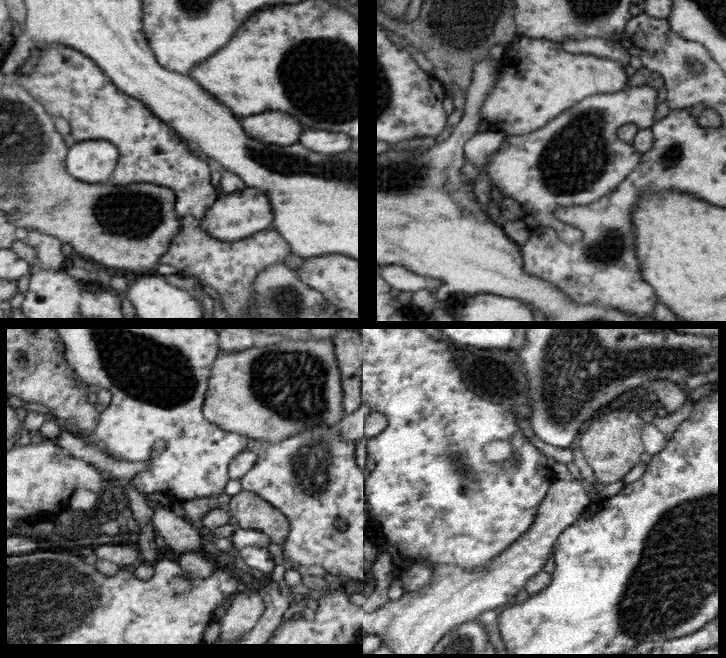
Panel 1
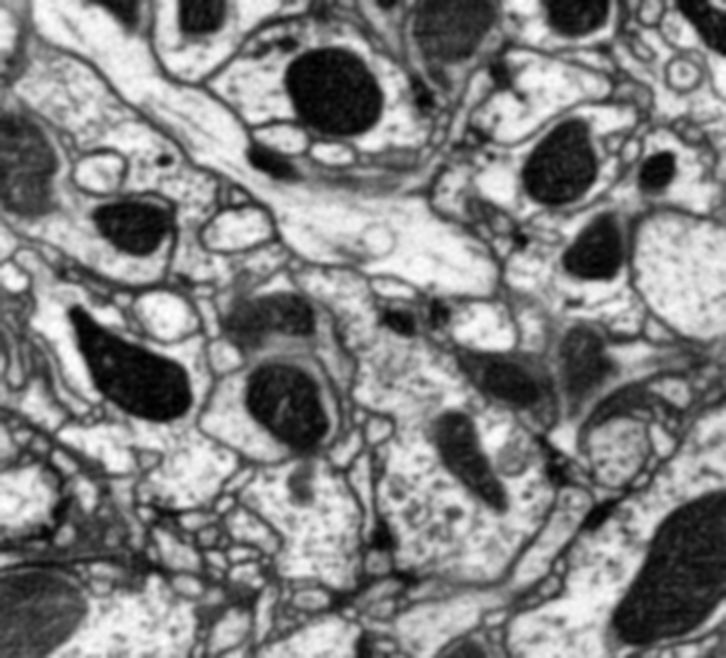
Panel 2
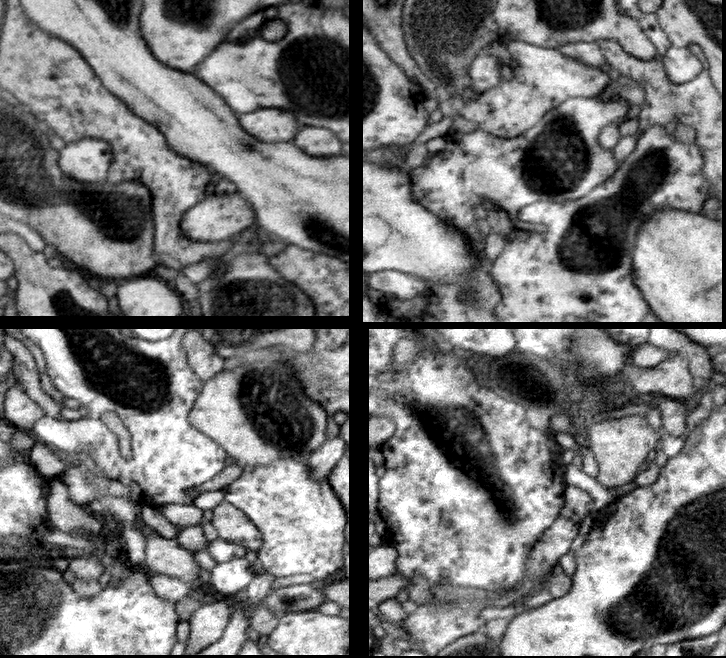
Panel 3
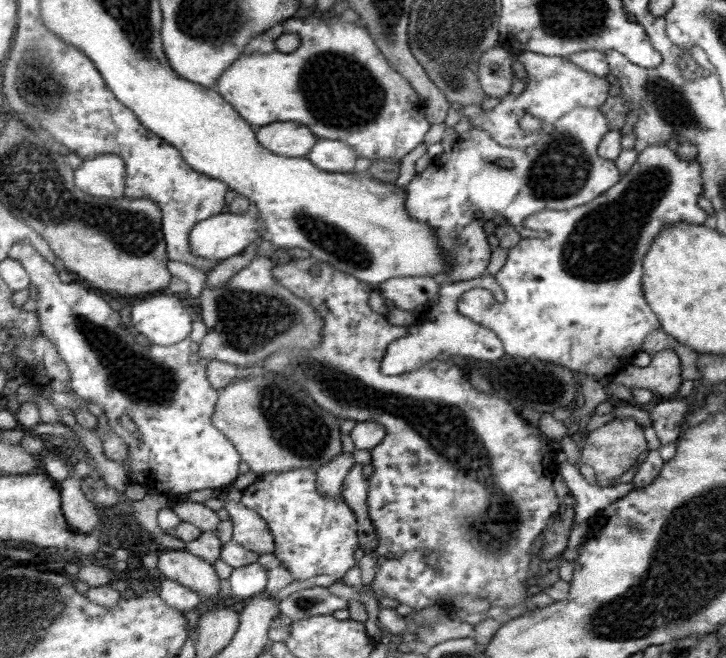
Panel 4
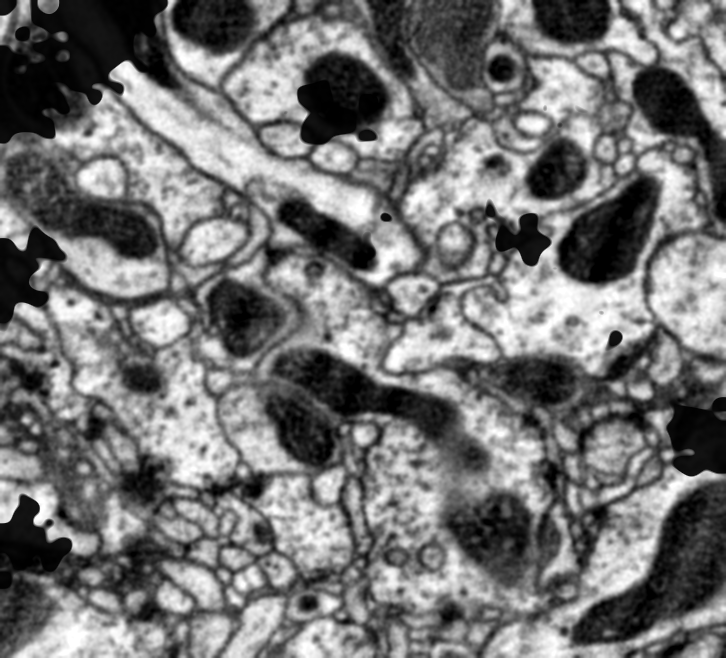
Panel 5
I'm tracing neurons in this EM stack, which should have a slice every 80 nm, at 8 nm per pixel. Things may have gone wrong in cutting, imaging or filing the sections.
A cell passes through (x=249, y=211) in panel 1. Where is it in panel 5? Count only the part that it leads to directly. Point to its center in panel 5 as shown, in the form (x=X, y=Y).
(x=211, y=241)

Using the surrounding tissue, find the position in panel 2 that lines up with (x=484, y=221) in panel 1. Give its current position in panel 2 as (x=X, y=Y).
(x=471, y=230)

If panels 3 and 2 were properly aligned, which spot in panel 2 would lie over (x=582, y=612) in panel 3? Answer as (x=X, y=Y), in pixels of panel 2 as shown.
(x=576, y=614)

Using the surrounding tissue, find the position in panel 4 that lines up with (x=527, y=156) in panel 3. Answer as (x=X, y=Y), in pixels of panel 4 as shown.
(x=532, y=164)

